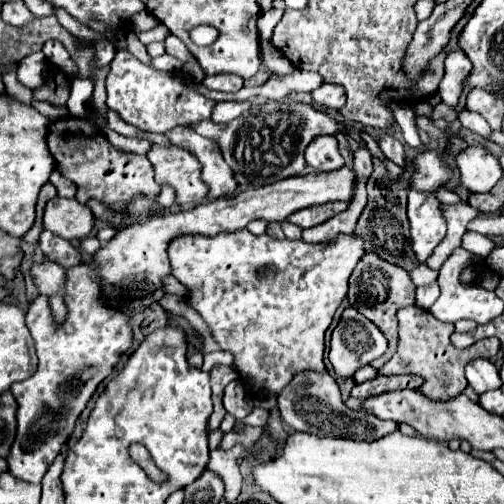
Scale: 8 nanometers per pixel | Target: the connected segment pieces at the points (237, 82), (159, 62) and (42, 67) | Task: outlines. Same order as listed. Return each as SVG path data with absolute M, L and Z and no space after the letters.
M217 74L217 76L205 76L201 82L207 90L219 90L219 92L239 92L243 86L243 78L235 74Z
M163 54L163 56L157 56L157 58L151 58L151 66L157 68L157 70L169 70L169 72L175 72L175 70L181 70L181 62L169 54Z
M42 51L25 56L18 63L17 77L23 85L31 90L35 90L43 84L45 74L48 74L48 66Z

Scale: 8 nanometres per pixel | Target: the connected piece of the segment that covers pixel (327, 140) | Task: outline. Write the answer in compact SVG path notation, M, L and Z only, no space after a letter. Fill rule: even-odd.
M317 136L305 150L305 162L317 172L337 170L343 166L343 156L339 154L337 140L333 136Z

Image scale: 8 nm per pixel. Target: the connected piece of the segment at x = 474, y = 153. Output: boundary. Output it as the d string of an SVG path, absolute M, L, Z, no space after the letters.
M467 146L455 164L461 174L461 184L469 192L491 190L503 178L499 160L483 146Z

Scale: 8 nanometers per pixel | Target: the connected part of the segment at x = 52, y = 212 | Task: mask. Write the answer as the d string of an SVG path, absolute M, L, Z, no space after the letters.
M53 198L45 204L43 226L65 240L81 240L93 230L91 210L75 198Z

